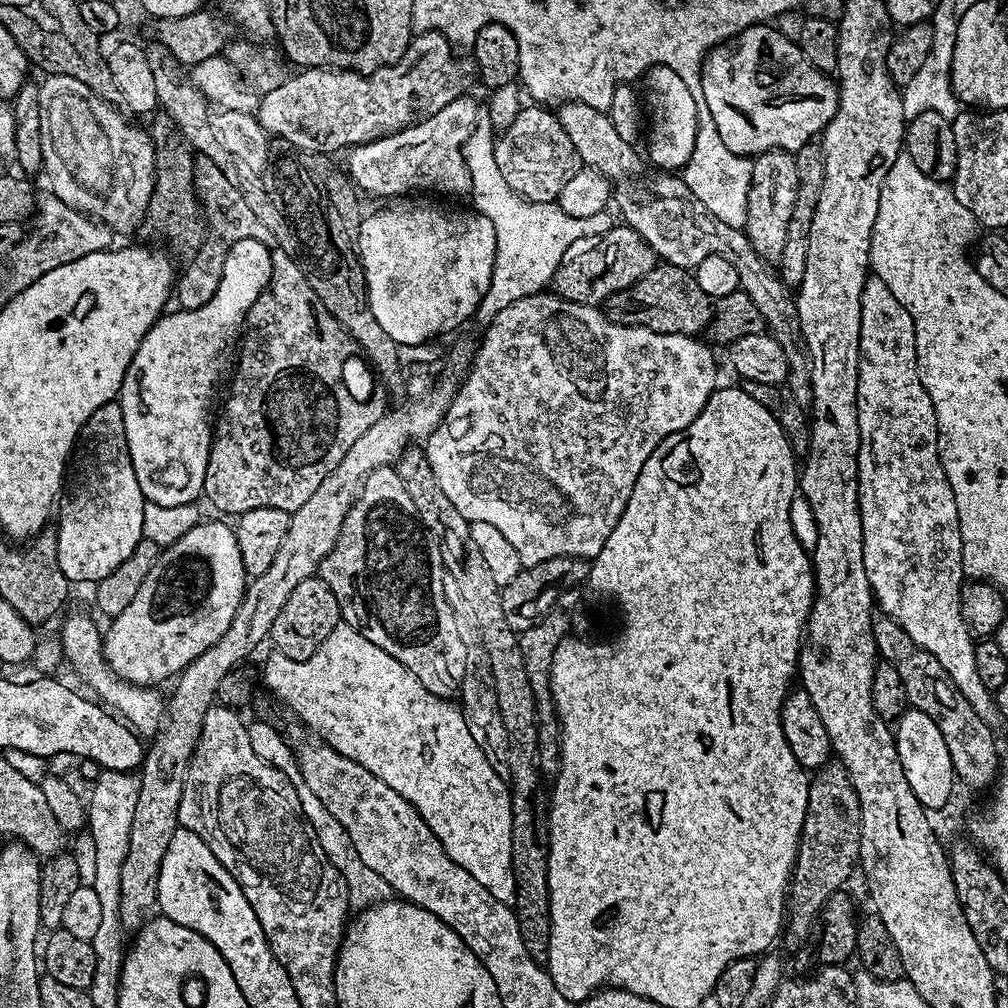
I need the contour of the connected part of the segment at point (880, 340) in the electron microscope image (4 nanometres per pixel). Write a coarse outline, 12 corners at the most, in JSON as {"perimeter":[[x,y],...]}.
{"perimeter":[[862,290],[858,494],[879,611],[980,720],[954,490],[914,318]]}

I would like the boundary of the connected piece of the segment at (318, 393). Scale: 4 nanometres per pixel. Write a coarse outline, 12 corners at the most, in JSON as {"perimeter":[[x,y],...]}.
{"perimeter":[[226,174],[212,248],[254,238],[248,312],[202,496],[291,514],[389,397]]}

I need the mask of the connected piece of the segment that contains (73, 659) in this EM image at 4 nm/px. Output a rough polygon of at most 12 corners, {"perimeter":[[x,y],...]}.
{"perimeter":[[72,616],[58,639],[67,667],[141,737],[166,716],[155,687],[117,677],[101,629]]}

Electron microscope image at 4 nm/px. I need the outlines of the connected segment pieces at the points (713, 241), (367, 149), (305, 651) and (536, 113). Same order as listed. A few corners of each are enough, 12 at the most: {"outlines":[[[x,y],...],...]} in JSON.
{"outlines":[[[663,170],[615,189],[623,223],[665,264],[726,258],[786,387],[811,409],[811,365],[793,295],[744,230],[714,218]],[[468,94],[399,132],[357,144],[361,193],[467,197]],[[319,575],[298,582],[270,644],[308,660],[341,622]],[[521,107],[495,137],[514,190],[559,201],[578,157],[559,115]]]}

